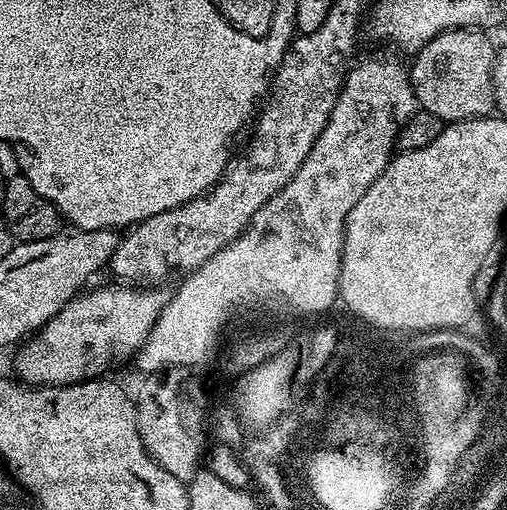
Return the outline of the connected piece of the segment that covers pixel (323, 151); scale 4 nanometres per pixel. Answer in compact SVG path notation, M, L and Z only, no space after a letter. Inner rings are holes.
M368 58L365 62L358 62L349 69L348 75L345 76L344 86L334 104L334 112L330 112L330 120L326 124L326 128L322 128L322 136L318 136L318 140L314 144L310 156L306 156L302 168L298 168L298 172L294 172L292 179L252 217L251 226L247 226L233 242L226 244L226 248L222 248L217 254L210 256L210 260L206 260L198 269L191 271L185 277L188 279L176 291L171 291L168 302L162 308L150 336L141 344L134 358L137 368L144 370L145 375L159 374L162 370L169 370L171 366L197 368L196 366L202 365L215 352L216 345L220 342L220 333L227 328L228 321L235 314L300 314L300 316L306 316L310 312L333 309L337 305L340 292L340 261L344 251L346 214L352 212L354 204L358 204L358 200L362 200L362 196L366 196L366 188L370 188L370 184L374 184L374 180L378 180L378 176L382 176L382 172L394 157L394 143L396 137L400 135L400 129L418 110L410 70L405 63L403 66L396 58Z

